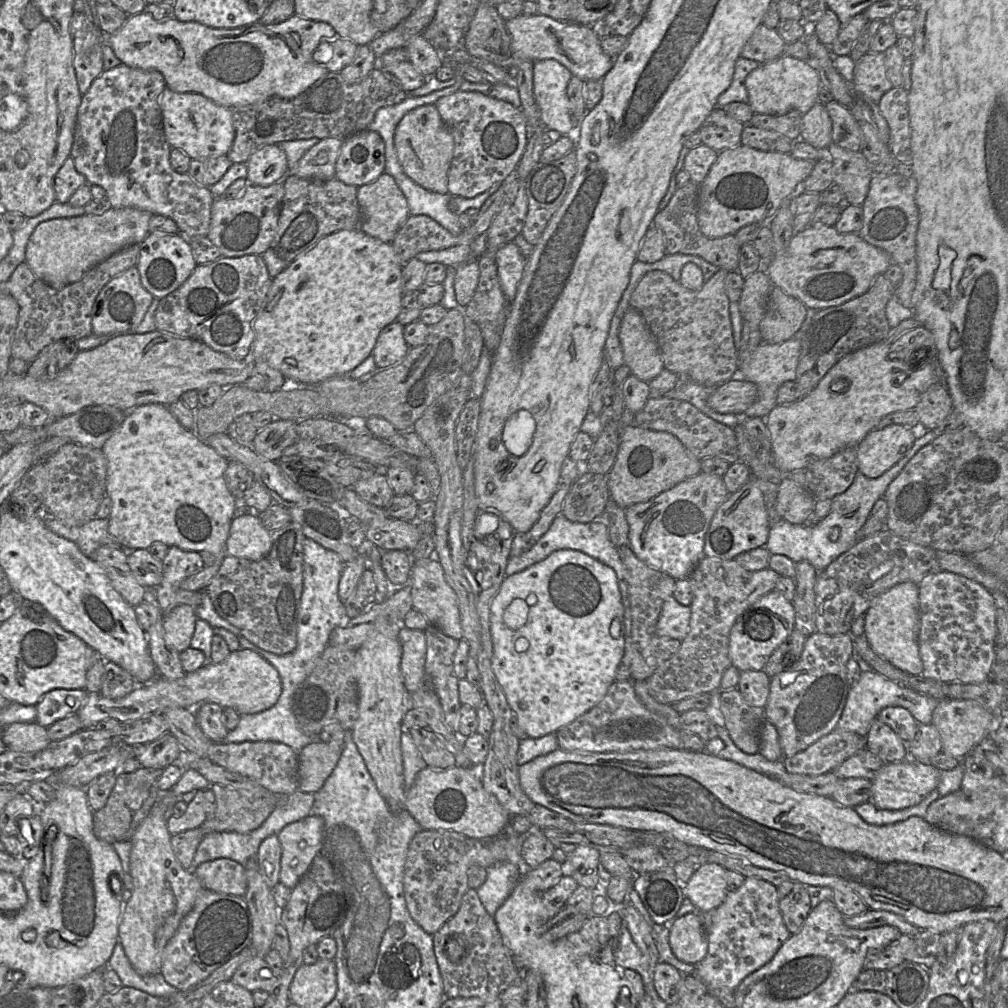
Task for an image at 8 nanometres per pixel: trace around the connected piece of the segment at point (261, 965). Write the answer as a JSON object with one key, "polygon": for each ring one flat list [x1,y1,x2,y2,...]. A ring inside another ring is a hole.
{"polygon":[[259,956,243,962,230,980,251,992,264,990,269,994,279,985,279,979,272,974,270,966]]}

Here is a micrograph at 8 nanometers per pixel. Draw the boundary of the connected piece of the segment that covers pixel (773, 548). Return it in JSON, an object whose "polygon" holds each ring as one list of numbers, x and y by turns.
{"polygon":[[930,430,923,436,916,438,904,457,877,478,868,478,858,472,849,488,832,499,829,514,814,525,796,525,783,519,773,521,765,548,771,555,784,555,794,563,807,561,817,571,826,569,835,559,858,542,857,532,870,516,875,502,884,497,889,484,917,451,936,437,937,434,934,430]]}

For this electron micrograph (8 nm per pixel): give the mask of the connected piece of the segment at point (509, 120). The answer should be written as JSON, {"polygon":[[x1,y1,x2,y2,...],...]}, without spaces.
{"polygon":[[462,91,440,98,435,106,454,140,448,194,475,198,516,170,527,145,527,122,521,109,479,92]]}

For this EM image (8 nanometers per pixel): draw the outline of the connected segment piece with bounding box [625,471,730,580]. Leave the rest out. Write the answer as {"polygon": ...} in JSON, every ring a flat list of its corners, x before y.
{"polygon":[[700,472,651,500,625,509,629,545,647,565,673,579,689,578,704,555,705,536,717,509,728,499,723,478]]}

